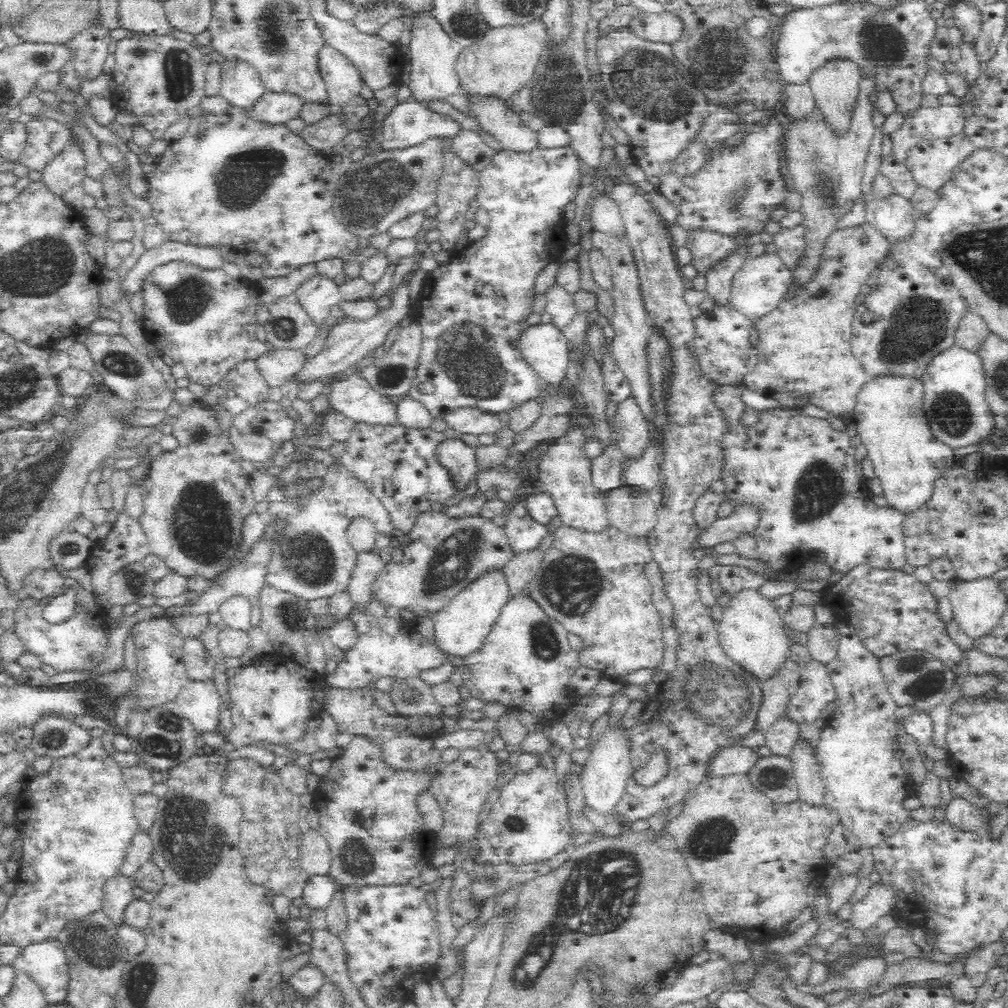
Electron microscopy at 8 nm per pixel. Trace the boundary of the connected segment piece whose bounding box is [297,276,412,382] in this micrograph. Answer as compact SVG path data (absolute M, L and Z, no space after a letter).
M409 276L405 278L405 281L390 296L390 306L388 308L380 309L370 318L352 318L346 316L336 321L336 324L329 332L324 349L317 356L308 360L308 364L304 366L304 370L297 374L297 378L310 382L321 380L328 375L336 373L343 375L347 371L351 371L357 362L370 356L374 350L382 348L388 332L392 328L399 326L398 322L410 314L412 300L410 300Z

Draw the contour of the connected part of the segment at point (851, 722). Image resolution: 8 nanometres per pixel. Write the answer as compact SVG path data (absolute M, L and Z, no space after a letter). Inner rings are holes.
M837 619L835 624L838 627L841 637L836 656L827 664L827 671L832 680L833 686L835 687L835 698L833 703L836 708L830 712L827 717L827 724L821 729L819 738L815 742L816 759L818 760L818 765L821 767L820 775L822 784L824 785L823 804L837 812L837 815L840 817L841 825L848 834L858 837L860 845L871 848L878 845L880 842L887 840L909 818L908 811L904 809L902 802L904 802L906 797L912 795L914 784L909 777L909 774L906 773L906 769L904 769L904 761L902 761L902 758L900 758L900 756L892 758L892 756L896 754L896 750L882 750L884 746L890 746L888 738L897 738L895 712L898 706L895 704L891 698L890 692L887 690L886 682L881 673L880 659L877 656L874 656L873 652L870 652L868 648L864 646L864 643L860 640L858 634L856 634L856 629L850 623ZM876 754L880 754L880 756L882 756L882 754L884 754L884 756L886 756L886 754L892 754L892 756L886 756L886 758L882 758L884 762L878 762Z

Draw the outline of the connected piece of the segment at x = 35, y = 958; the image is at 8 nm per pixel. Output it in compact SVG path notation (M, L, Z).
M56 939L24 947L24 952L12 961L44 993L49 1005L64 1003L67 995L69 969L64 949Z

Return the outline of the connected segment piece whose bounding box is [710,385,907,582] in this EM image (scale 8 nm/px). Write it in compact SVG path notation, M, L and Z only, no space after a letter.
M719 385L716 386L712 392L712 403L714 407L720 411L720 419L722 419L722 429L724 432L720 434L718 438L718 447L720 447L720 455L722 455L722 466L720 466L720 474L718 474L719 480L724 482L726 489L723 496L723 502L727 504L732 504L735 506L746 506L752 507L758 515L758 522L756 522L756 528L752 530L752 536L754 541L756 541L756 546L754 546L754 551L756 551L756 562L764 564L766 570L770 570L770 574L760 574L764 577L764 582L768 580L776 579L776 576L784 575L785 573L791 573L803 564L810 556L812 552L816 550L825 550L827 554L827 563L835 570L835 572L847 573L850 572L854 567L860 565L866 565L878 570L884 571L897 571L902 568L906 562L906 555L904 550L904 543L902 540L902 522L904 518L904 513L900 512L897 508L892 506L880 507L873 503L872 498L874 495L867 488L864 480L860 479L854 471L854 452L855 448L851 447L850 437L848 432L838 431L832 428L826 419L814 418L811 416L806 416L801 409L765 409L760 411L759 421L755 423L752 428L742 427L738 423L738 418L741 414L747 411L747 407L742 402L741 391L733 385Z

